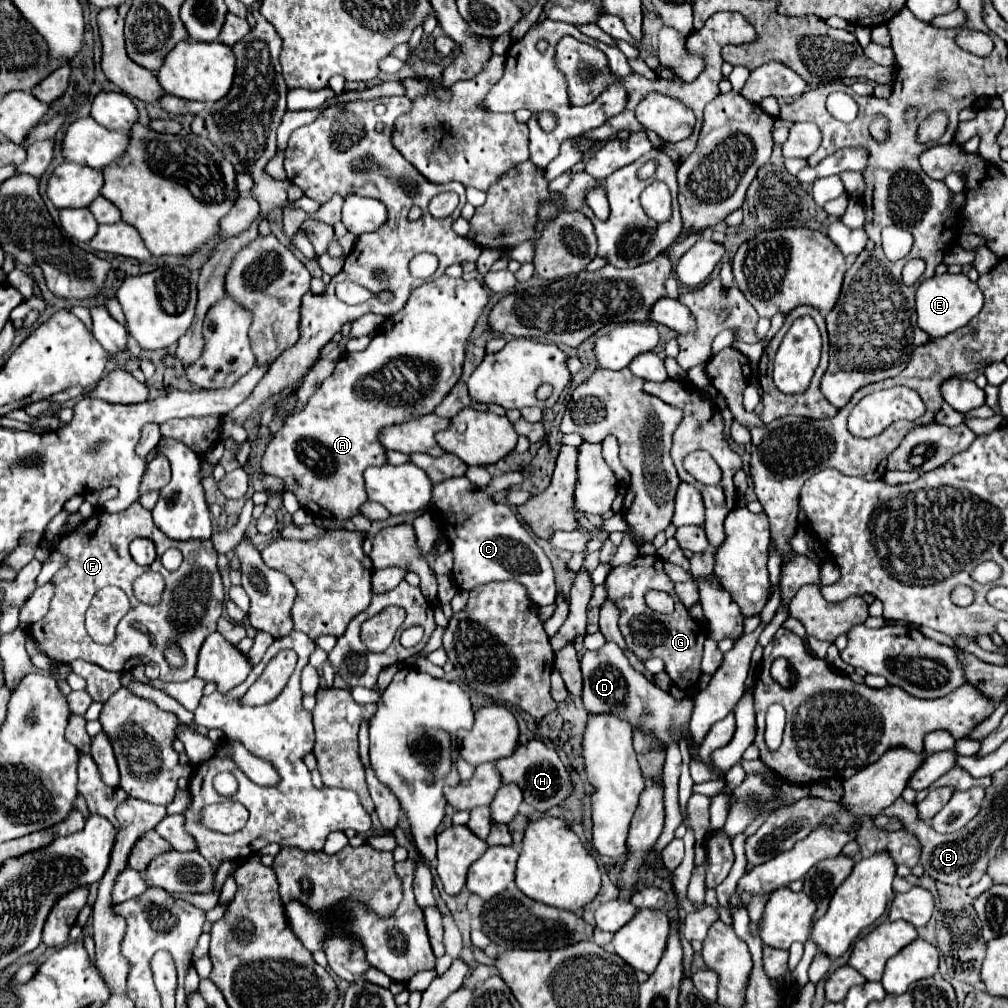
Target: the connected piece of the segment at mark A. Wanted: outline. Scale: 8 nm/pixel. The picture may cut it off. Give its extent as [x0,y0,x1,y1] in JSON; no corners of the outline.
[262,275,488,521]

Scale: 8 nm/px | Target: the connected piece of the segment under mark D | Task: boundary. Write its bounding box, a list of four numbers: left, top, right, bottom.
[580,643,694,743]

